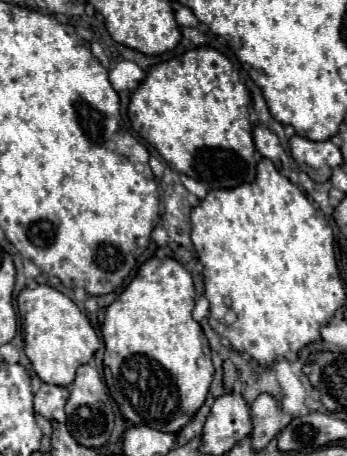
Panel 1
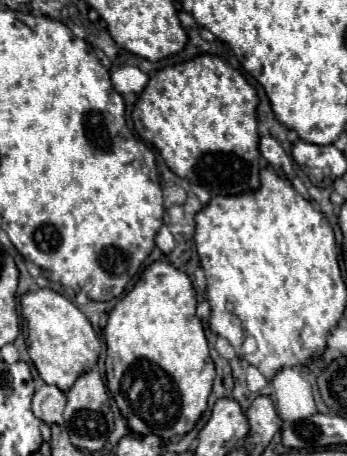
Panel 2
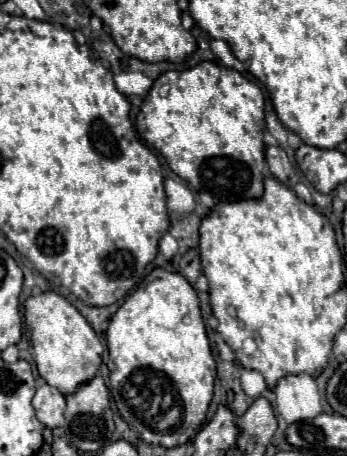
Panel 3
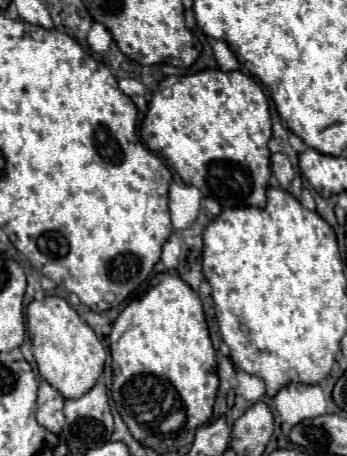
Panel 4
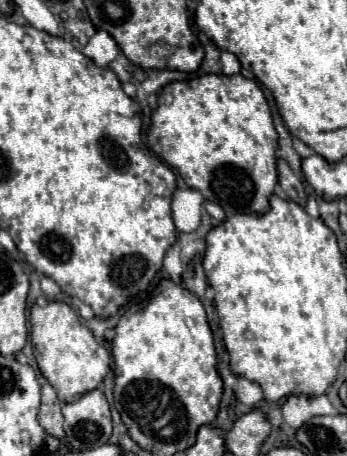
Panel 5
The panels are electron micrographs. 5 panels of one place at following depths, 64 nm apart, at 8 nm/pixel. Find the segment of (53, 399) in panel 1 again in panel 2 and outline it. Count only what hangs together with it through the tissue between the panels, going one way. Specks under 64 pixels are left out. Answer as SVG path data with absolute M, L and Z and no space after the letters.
M44 384L40 390L36 390L36 394L32 398L34 414L48 426L64 424L64 418L62 418L64 406L66 406L66 394L62 390L58 390L56 386Z

